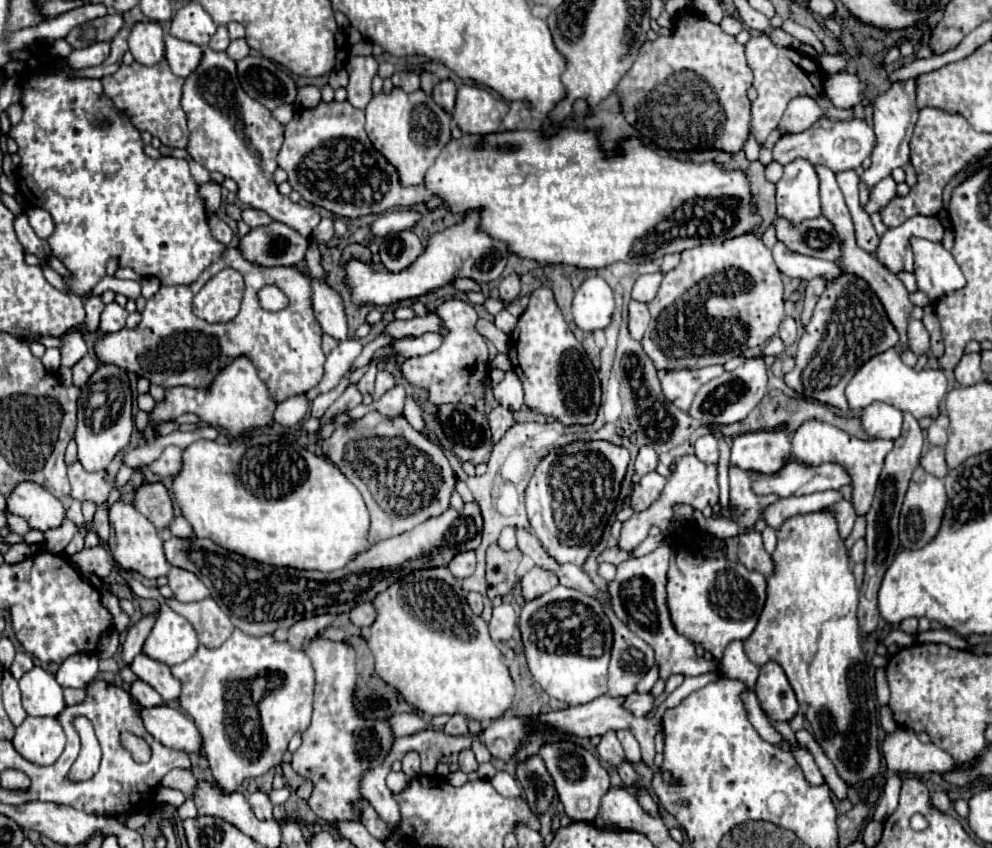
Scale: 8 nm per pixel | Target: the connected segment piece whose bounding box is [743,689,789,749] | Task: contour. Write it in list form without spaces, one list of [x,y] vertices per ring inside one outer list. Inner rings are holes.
[[[745,691],[743,693],[743,701],[745,701],[745,707],[747,707],[747,711],[749,711],[749,719],[751,719],[751,723],[753,723],[753,727],[759,731],[759,735],[765,739],[765,741],[769,741],[769,743],[779,743],[779,745],[783,745],[785,749],[789,749],[789,745],[783,741],[783,737],[771,727],[771,723],[769,723],[769,717],[765,715],[765,711],[761,709],[761,705],[759,705],[759,701],[757,701],[757,697],[755,697],[755,691]]]

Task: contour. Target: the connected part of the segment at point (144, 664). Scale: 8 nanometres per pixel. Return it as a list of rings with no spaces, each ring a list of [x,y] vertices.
[[[145,653],[137,655],[131,663],[131,671],[145,683],[149,683],[165,701],[173,701],[181,695],[181,683],[173,677],[169,665],[159,663]]]

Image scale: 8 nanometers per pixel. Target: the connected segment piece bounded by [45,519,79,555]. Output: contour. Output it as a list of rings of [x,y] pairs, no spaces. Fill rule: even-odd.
[[[65,519],[65,523],[59,527],[59,529],[49,529],[45,531],[45,547],[51,551],[51,553],[63,553],[65,547],[69,545],[69,541],[73,539],[73,535],[79,531],[79,527]]]

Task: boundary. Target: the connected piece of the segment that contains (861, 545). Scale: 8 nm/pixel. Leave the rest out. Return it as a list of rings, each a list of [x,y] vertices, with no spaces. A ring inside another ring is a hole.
[[[859,539],[859,541],[851,547],[849,559],[851,559],[851,563],[861,563],[861,561],[865,559],[865,539]]]

